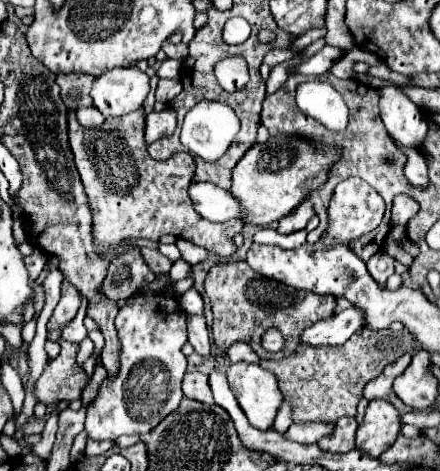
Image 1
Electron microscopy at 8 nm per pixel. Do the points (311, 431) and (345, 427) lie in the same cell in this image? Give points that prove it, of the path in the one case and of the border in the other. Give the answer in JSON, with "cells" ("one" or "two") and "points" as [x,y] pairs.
{"cells":"two","points":[[317,444],[322,438],[326,438],[327,435],[330,435],[331,431],[334,431],[335,423]]}

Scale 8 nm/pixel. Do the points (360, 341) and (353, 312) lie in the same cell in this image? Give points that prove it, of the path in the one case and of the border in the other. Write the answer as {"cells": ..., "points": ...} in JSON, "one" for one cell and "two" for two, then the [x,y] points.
{"cells":"two","points":[[300,342],[305,345],[312,346],[342,345],[348,342],[348,340],[355,332],[363,330],[367,327]]}

